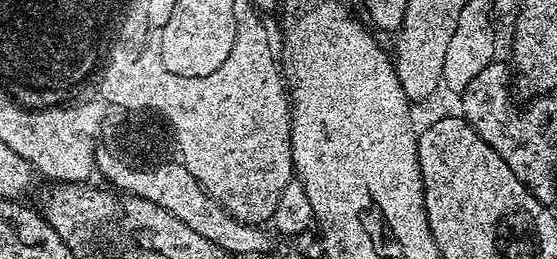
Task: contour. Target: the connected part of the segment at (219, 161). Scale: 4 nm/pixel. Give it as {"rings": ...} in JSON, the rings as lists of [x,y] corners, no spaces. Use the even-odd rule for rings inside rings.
{"rings":[[[259,30],[259,44],[257,46],[255,46],[255,38],[253,38],[253,44],[245,44],[245,56],[233,58],[233,64],[223,64],[225,68],[228,68],[229,72],[217,72],[214,70],[211,75],[213,75],[215,88],[207,88],[209,96],[179,96],[179,82],[183,82],[186,77],[169,72],[165,68],[165,64],[161,64],[161,56],[158,52],[145,52],[141,56],[131,57],[131,76],[133,76],[133,80],[127,80],[127,56],[123,52],[123,60],[119,64],[113,61],[111,69],[106,70],[105,76],[101,79],[101,86],[103,86],[101,98],[104,103],[114,99],[115,102],[126,103],[127,106],[161,106],[162,110],[170,114],[172,122],[175,122],[175,126],[179,129],[179,138],[182,138],[182,145],[177,150],[181,155],[183,166],[189,168],[191,175],[206,188],[209,196],[213,196],[213,200],[217,200],[222,204],[224,210],[228,210],[237,220],[248,222],[254,226],[270,223],[273,212],[277,208],[277,200],[281,200],[281,192],[285,192],[285,184],[289,184],[293,180],[293,167],[291,165],[291,109],[285,91],[285,83],[281,75],[280,63],[277,61],[276,55],[275,58],[271,55],[271,37],[269,30]],[[143,90],[155,92],[159,98],[153,98],[153,100],[147,102],[147,92],[143,92]]]}

